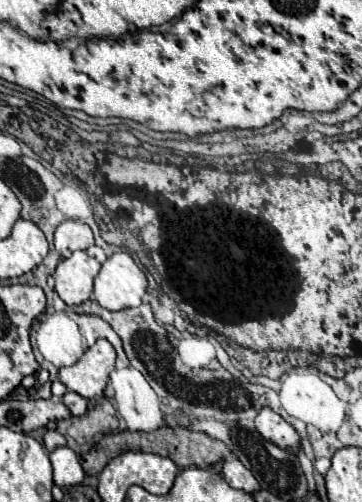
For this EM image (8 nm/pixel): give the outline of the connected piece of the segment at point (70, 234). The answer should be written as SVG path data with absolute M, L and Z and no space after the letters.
M63 221L55 231L55 251L63 257L69 257L77 249L89 249L91 245L93 233L81 221Z

